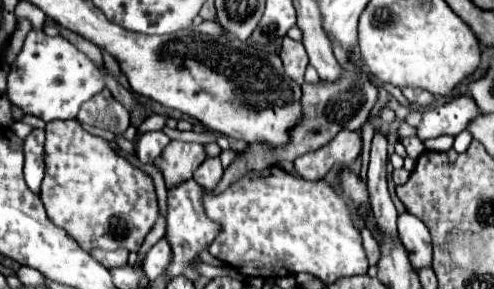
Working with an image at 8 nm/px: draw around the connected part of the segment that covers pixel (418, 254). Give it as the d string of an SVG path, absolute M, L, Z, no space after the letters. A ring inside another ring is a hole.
M408 212L400 214L398 216L398 234L400 234L402 246L406 248L412 268L424 268L424 266L432 264L430 232L420 218L416 218Z

